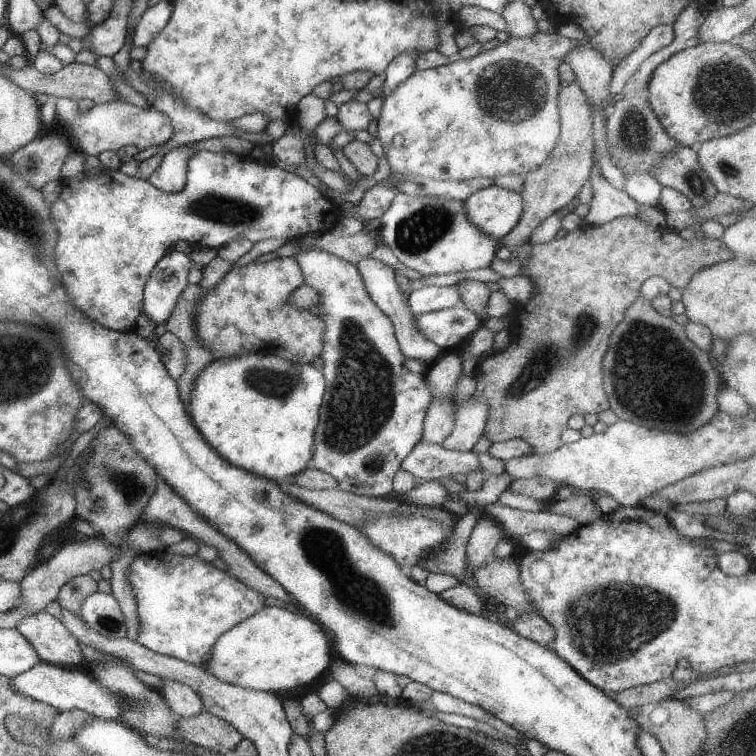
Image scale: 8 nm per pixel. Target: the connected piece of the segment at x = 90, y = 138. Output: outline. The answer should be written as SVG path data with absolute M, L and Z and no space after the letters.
M58 97L54 101L56 103L55 116L62 124L62 128L68 132L71 147L89 156L98 157L104 150L117 151L122 146L131 145L140 150L147 150L152 146L162 146L174 136L172 120L153 105L140 108L133 103L113 100L95 104L88 112L80 112L75 100Z

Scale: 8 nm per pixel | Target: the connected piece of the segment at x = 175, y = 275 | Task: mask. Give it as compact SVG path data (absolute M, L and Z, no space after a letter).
M172 248L152 268L143 290L143 313L154 324L165 324L178 296L186 288L192 268L189 255Z

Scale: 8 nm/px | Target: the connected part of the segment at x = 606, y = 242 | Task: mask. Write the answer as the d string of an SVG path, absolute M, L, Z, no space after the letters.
M623 216L615 218L602 226L588 227L581 226L572 232L568 232L563 238L553 238L549 242L543 244L534 244L530 248L530 258L526 264L528 277L532 278L532 282L536 284L536 296L530 298L526 304L517 304L514 306L515 316L514 324L507 328L510 336L510 344L508 348L499 352L491 352L491 355L484 362L484 366L480 368L480 378L477 380L476 391L472 395L472 400L487 400L490 408L488 408L488 418L483 435L490 440L491 444L506 441L508 439L520 438L525 440L527 444L532 446L535 454L544 456L561 445L560 436L568 427L567 422L574 414L600 414L611 408L608 395L606 394L603 372L603 358L610 344L612 332L626 316L626 310L630 308L630 304L636 300L642 283L651 276L661 276L665 278L672 287L679 288L680 292L686 288L688 282L695 272L708 268L710 265L715 265L730 259L734 259L734 254L728 250L728 247L723 244L722 239L711 239L704 237L698 239L694 237L690 240L682 239L679 233L674 232L672 228L656 228L648 222L644 222L639 217Z

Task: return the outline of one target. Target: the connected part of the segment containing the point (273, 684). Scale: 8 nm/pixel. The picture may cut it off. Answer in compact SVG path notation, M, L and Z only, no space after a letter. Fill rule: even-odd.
M266 605L218 636L205 669L222 682L283 696L288 690L312 684L322 676L334 655L333 642L314 618L288 611L286 607Z

